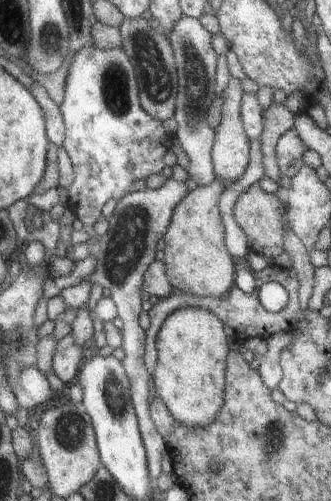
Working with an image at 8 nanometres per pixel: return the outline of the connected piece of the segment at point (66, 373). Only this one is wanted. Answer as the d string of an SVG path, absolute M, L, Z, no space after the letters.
M72 334L58 341L52 360L53 373L65 384L69 385L79 378L84 364L83 351Z

